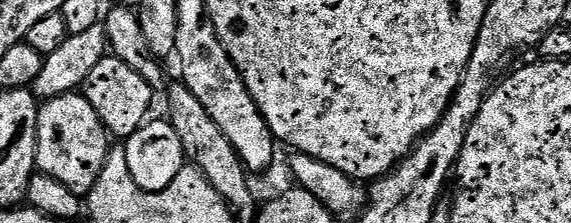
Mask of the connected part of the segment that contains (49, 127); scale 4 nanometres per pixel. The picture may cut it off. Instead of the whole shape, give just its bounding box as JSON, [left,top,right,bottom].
[37,91,111,198]

